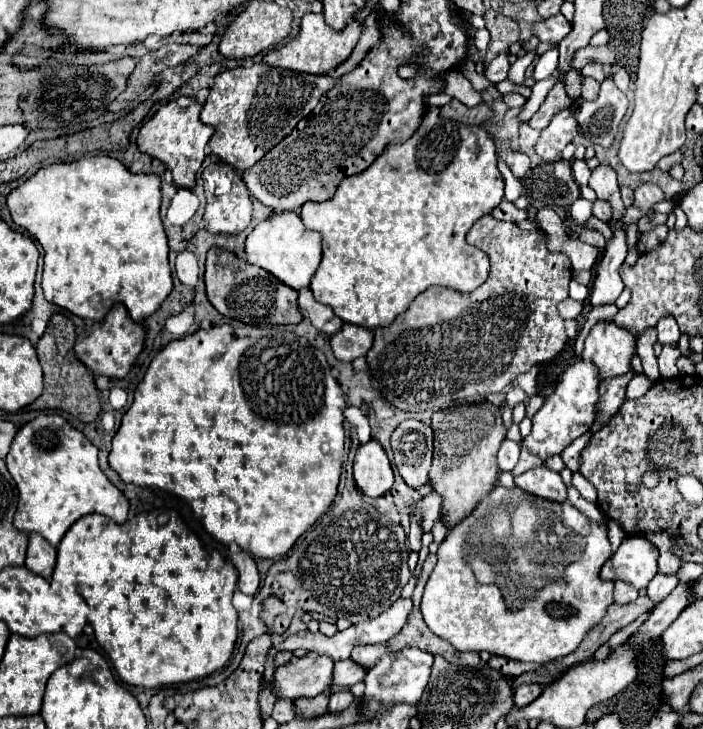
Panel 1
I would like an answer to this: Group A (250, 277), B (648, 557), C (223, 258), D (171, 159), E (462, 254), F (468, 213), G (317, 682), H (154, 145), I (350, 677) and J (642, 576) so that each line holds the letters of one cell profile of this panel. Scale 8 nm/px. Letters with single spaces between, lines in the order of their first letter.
A C
B J
D H
E F
G
I

